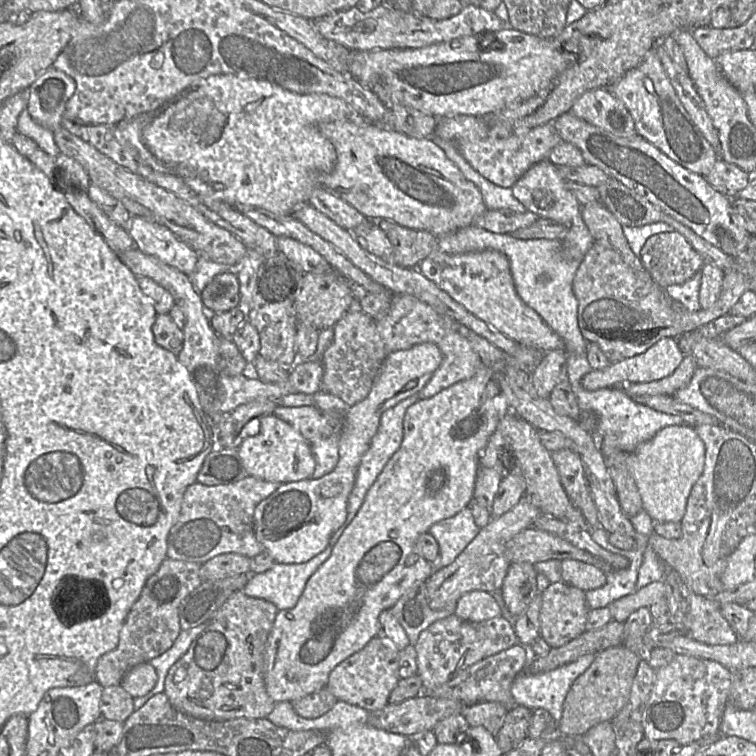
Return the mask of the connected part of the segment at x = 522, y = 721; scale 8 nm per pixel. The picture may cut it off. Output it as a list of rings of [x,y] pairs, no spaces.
[[[523,705],[509,708],[503,725],[496,736],[498,746],[503,754],[517,748],[528,736],[532,711]]]

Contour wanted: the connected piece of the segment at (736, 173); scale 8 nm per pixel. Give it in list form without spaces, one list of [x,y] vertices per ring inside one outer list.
[[[719,157],[705,179],[721,194],[729,198],[735,198],[748,185],[752,176],[753,174]]]

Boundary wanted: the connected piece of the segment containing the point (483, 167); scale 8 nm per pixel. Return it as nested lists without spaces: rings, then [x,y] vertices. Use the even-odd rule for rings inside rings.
[[[502,115],[442,117],[438,119],[432,137],[453,142],[474,170],[504,188],[511,188],[531,166],[547,159],[550,151],[562,141],[553,123],[515,131]]]

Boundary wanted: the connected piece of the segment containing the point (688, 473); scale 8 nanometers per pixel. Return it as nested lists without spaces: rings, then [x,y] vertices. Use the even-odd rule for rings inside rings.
[[[681,424],[667,426],[628,453],[627,469],[637,485],[643,510],[659,522],[680,522],[685,514],[692,487],[703,473],[705,444],[694,427]]]

